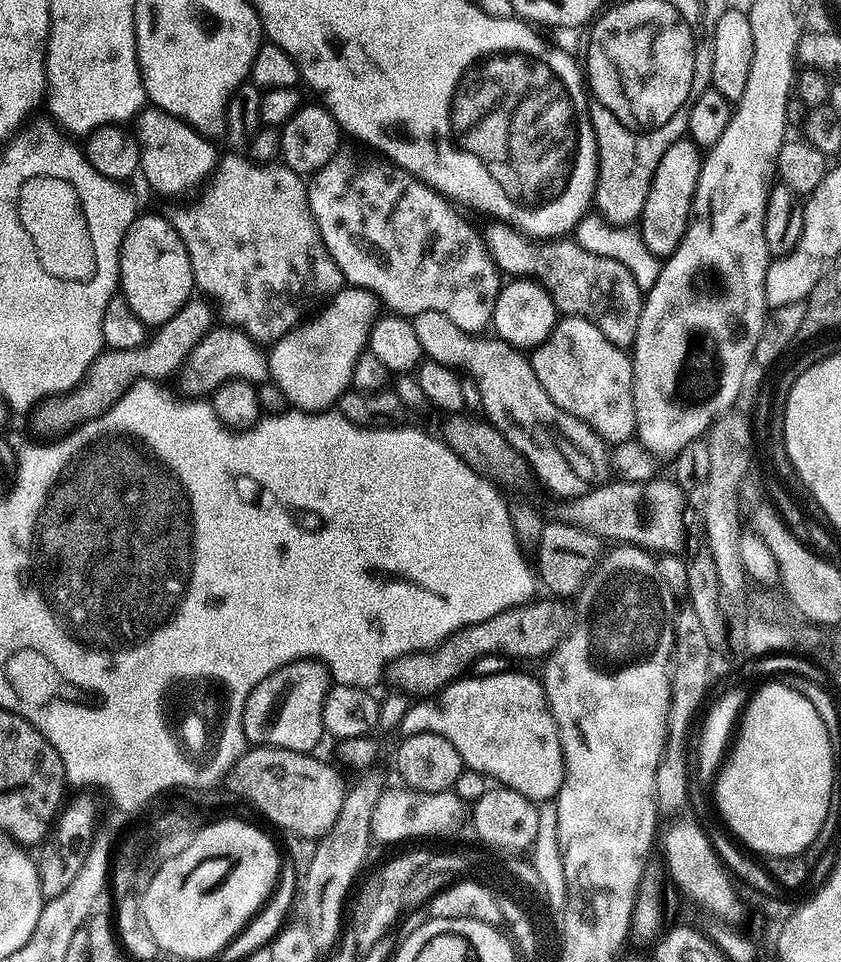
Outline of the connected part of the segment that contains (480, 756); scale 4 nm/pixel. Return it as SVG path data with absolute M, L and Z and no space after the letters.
M499 672L493 676L465 675L440 689L434 698L412 702L398 729L401 737L414 734L438 734L451 742L465 768L487 776L489 781L514 790L533 802L551 801L559 796L564 781L564 755L554 714L548 705L543 683L524 672Z

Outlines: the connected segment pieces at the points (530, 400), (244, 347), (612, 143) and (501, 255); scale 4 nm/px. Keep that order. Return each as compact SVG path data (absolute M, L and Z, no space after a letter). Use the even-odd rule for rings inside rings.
M461 330L460 336L428 336L428 350L424 356L427 359L436 356L434 362L442 362L457 370L463 369L479 382L483 415L488 423L493 424L504 435L506 442L510 442L510 446L518 450L520 457L528 463L531 475L534 474L540 479L540 484L546 491L561 496L561 501L569 502L579 496L585 496L601 484L609 483L610 452L603 438L586 422L574 418L574 414L562 410L552 401L550 394L542 390L542 382L538 382L534 374L531 359L521 349L515 348L513 344L504 348L506 342L499 338L483 340L484 338L483 335L466 330Z
M216 326L204 336L182 370L184 384L192 394L211 394L218 386L231 380L249 380L261 385L269 379L269 353L245 329L235 326Z
M592 128L596 139L596 194L594 208L608 225L632 226L637 223L646 206L646 194L650 194L650 182L654 178L654 170L658 170L658 162L662 162L662 154L628 154L626 142L620 142L620 128Z
M488 222L482 228L482 239L497 269L508 278L531 278L543 284L551 296L557 313L564 316L585 316L610 342L631 349L636 342L638 322L642 318L645 293L641 292L634 274L614 262L590 254L572 238L533 238L503 222Z

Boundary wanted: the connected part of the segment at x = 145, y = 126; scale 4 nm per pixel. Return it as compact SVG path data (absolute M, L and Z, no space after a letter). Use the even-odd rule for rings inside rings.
M148 106L135 117L134 135L140 141L140 172L160 196L180 196L207 181L218 167L218 155L211 139L200 135L184 120L155 106Z

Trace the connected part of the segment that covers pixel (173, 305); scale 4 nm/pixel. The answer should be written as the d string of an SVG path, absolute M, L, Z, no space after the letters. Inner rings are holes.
M137 215L136 220L126 230L120 251L119 291L130 302L130 310L145 326L159 326L170 322L187 300L193 299L194 285L190 254L173 226L165 216Z

